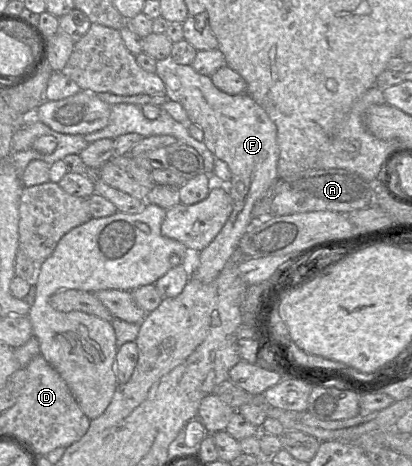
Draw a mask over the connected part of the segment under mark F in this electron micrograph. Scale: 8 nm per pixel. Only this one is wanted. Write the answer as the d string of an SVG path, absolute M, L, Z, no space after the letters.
M171 56L157 60L156 74L165 85L165 94L168 100L179 103L188 115L189 123L199 126L203 133L203 142L213 153L215 159L227 163L232 178L226 188L233 200L233 210L228 220L214 238L214 240L198 254L192 254L191 277L202 283L210 283L215 280L226 263L237 253L241 238L249 230L253 223L253 208L272 188L278 179L277 164L279 159L279 146L277 142L277 128L266 111L254 101L248 94L230 95L219 90L210 76L196 72L191 65L176 63Z

